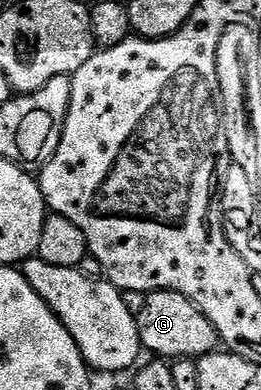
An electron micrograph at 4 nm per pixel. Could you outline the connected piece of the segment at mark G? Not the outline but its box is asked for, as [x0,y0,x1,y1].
[135,292,221,361]

